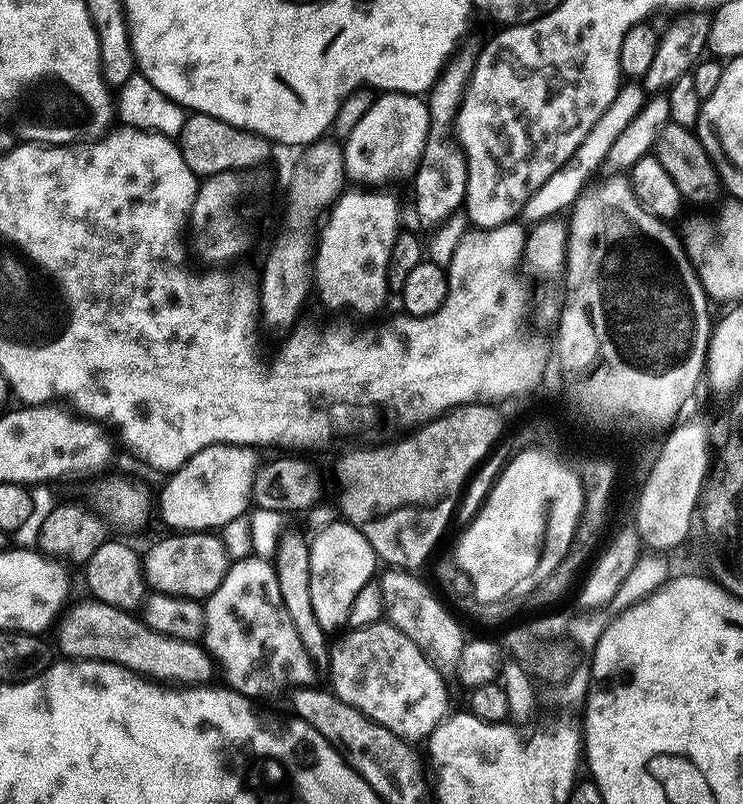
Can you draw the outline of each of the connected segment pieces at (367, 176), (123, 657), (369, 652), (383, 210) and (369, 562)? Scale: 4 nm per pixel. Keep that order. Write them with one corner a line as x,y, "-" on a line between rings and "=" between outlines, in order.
384,92
377,95
376,100
366,110
362,122
350,130
350,134
343,141
344,146
344,175
356,186
388,186
403,176
421,167
421,156
428,138
428,106
419,95
411,92
=
85,598
81,604
70,607
63,609
54,628
57,644
55,647
58,652
60,647
61,657
69,660
102,660
105,664
117,664
129,668
130,671
156,682
173,682
180,686
204,686
211,681
208,679
211,678
212,672
214,676
214,662
199,643
158,634
150,630
150,626
146,626
143,619
137,618
133,613
123,612
114,606
106,606
106,602
101,600
=
389,622
352,628
344,634
345,636
333,648
331,645
330,655
327,657
328,668
332,671
331,691
336,693
339,700
354,706
359,712
366,714
374,722
386,726
386,730
390,730
403,740
417,742
416,740
423,741
431,736
449,715
448,688
444,685
445,677
428,660
428,656
419,644
=
348,190
344,204
336,204
336,220
332,220
332,228
328,228
328,244
324,244
324,256
320,256
320,280
324,280
324,292
328,292
332,300
356,300
360,308
372,308
372,304
380,304
380,296
390,296
388,263
402,225
395,198
384,192
387,191
=
339,523
326,525
310,540
310,602
314,605
314,618
318,618
318,626
322,626
328,634
348,624
358,590
362,590
362,586
377,575
378,565
376,551
363,531
355,524

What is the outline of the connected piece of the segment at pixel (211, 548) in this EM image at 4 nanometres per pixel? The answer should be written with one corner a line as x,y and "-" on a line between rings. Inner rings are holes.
211,531
182,532
168,534
165,540
152,544
142,556
144,566
144,582
152,592
161,592
167,596
181,596
187,600
208,599
214,590
226,578
230,557
224,549
224,544
219,540
219,535

